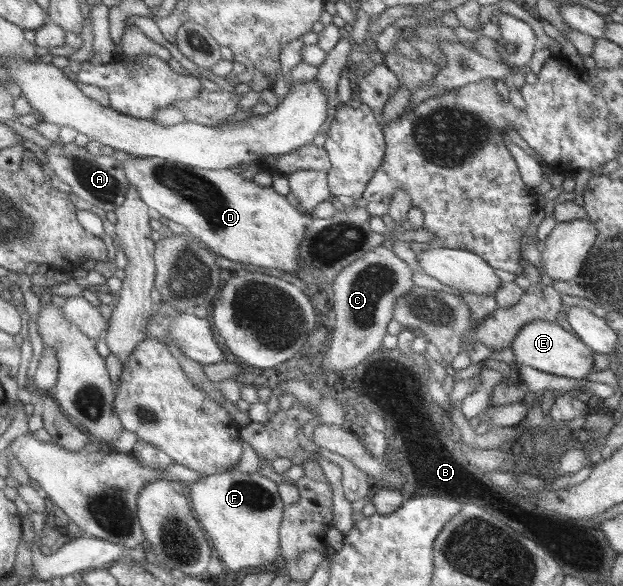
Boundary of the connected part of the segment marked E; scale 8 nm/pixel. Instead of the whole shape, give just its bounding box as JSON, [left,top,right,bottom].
[509,320,593,380]

